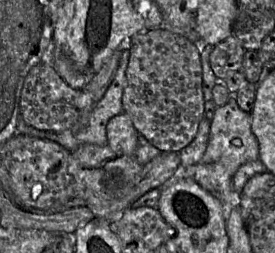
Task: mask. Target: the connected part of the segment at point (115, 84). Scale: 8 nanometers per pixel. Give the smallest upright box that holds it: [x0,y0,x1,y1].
[75,38,131,145]

